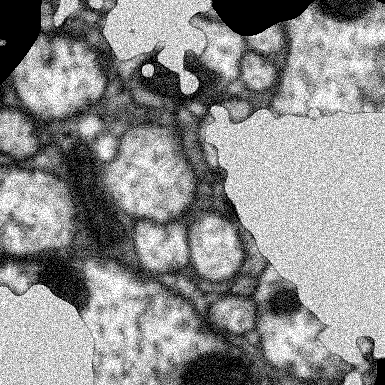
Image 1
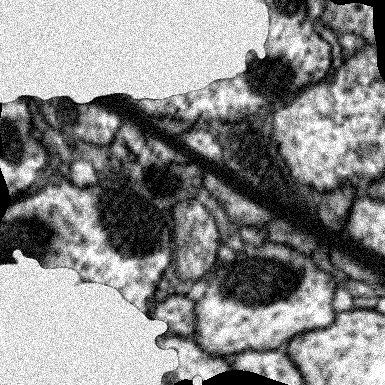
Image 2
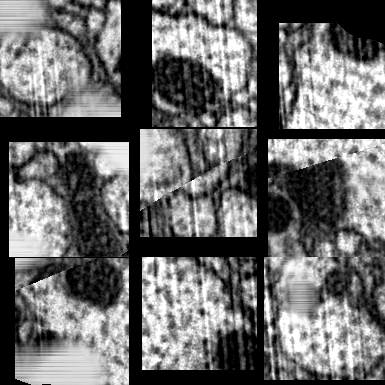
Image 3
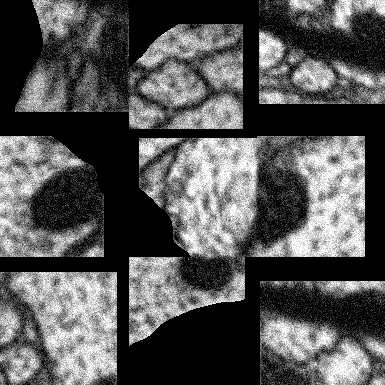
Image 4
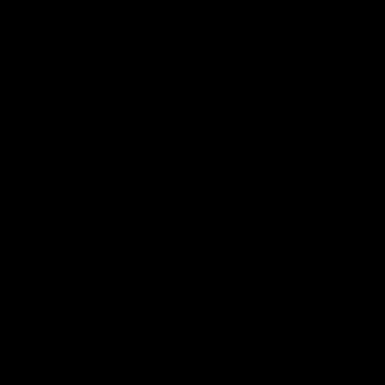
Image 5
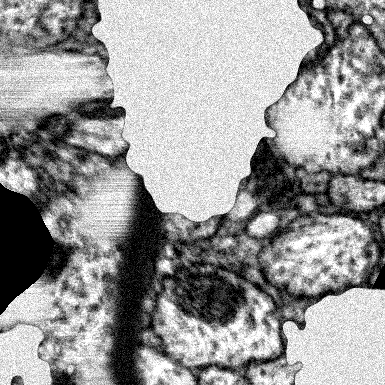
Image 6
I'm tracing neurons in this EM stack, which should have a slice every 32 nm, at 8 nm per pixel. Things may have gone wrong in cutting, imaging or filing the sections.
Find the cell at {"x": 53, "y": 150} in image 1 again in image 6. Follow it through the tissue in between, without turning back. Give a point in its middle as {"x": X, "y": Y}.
{"x": 314, "y": 184}

